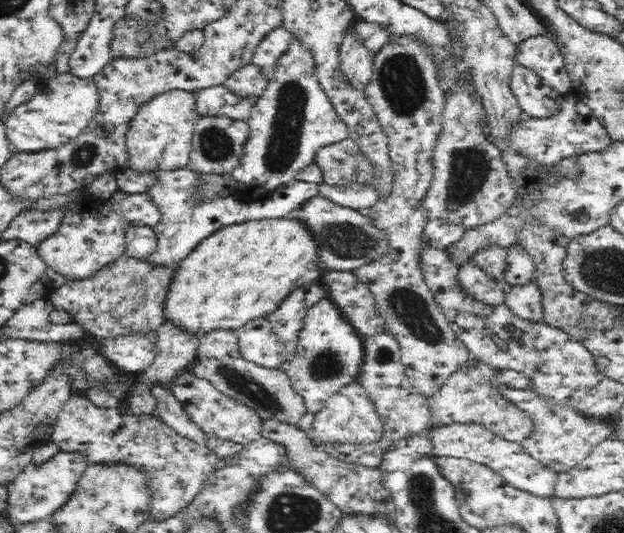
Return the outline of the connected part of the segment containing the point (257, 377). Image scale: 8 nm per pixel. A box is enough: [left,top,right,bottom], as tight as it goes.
[190,353,307,425]

